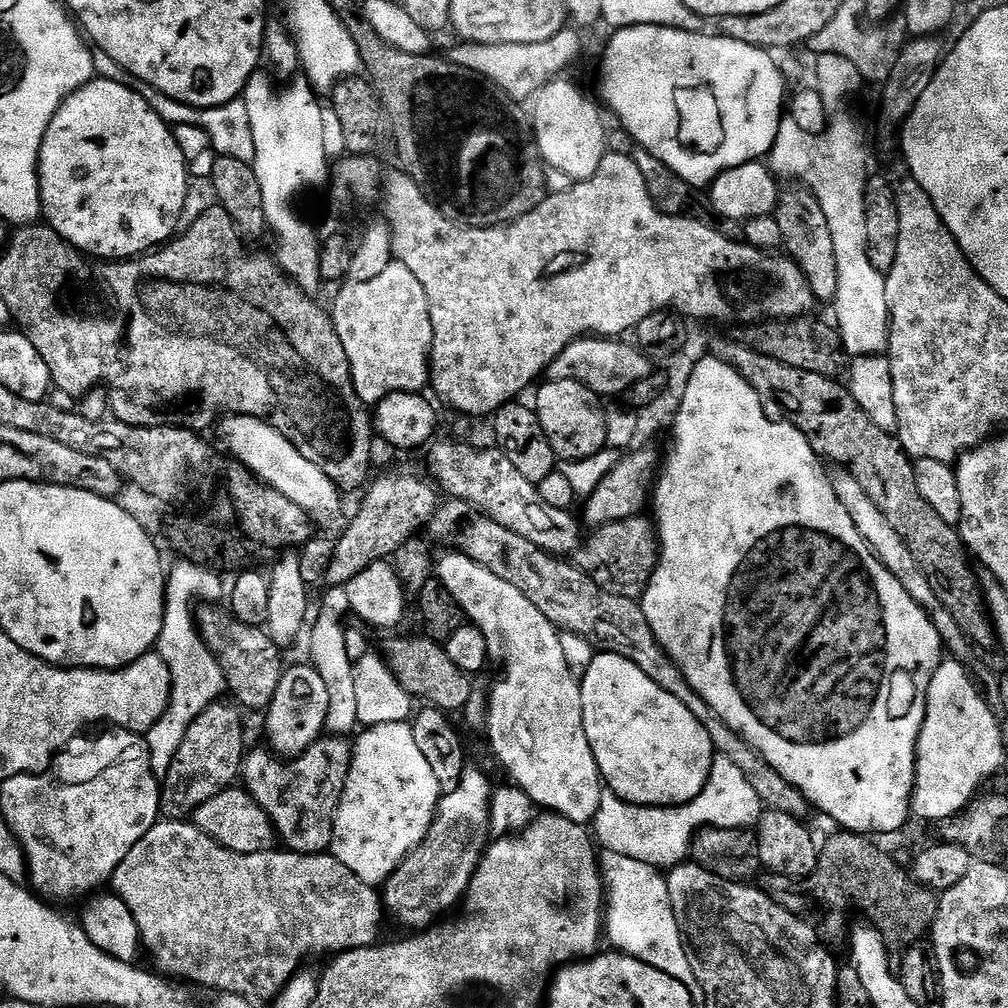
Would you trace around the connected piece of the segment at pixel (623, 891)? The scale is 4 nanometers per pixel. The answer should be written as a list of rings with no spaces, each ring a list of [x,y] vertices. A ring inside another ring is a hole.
[[[604,850],[599,853],[598,863],[600,875],[606,885],[606,940],[613,949],[623,952],[625,956],[633,956],[658,970],[662,974],[670,974],[682,986],[686,986],[693,994],[700,992],[700,984],[696,980],[694,970],[690,966],[688,950],[684,936],[680,933],[678,922],[674,918],[674,906],[670,906],[670,890],[665,873],[654,866],[646,866],[646,862],[638,862],[635,858],[626,858],[626,854],[614,854]]]

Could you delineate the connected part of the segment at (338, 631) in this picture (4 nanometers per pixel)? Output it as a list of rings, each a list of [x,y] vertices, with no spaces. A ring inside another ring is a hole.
[[[332,586],[324,596],[324,609],[312,628],[312,657],[310,663],[313,668],[322,674],[322,683],[330,694],[330,710],[326,714],[325,729],[331,735],[341,738],[347,737],[347,732],[357,731],[359,720],[357,713],[357,700],[354,691],[354,656],[348,653],[348,640],[344,637],[344,628],[340,623],[344,615],[349,615],[349,598],[347,587]]]

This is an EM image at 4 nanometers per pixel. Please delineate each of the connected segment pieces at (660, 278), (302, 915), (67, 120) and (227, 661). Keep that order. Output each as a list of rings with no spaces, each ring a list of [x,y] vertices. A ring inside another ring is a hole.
[[[609,151],[605,154],[598,170],[589,180],[573,183],[572,187],[565,188],[563,192],[545,195],[544,201],[534,210],[530,210],[530,214],[499,228],[466,228],[463,224],[455,224],[453,220],[448,220],[425,196],[424,191],[400,170],[396,170],[384,184],[384,216],[388,229],[392,231],[392,251],[395,259],[404,264],[406,270],[410,270],[414,278],[418,278],[418,282],[422,282],[426,298],[430,302],[430,322],[434,326],[430,357],[431,391],[436,391],[450,407],[457,408],[468,416],[488,418],[504,404],[513,403],[519,397],[516,396],[519,392],[526,391],[528,387],[531,389],[547,373],[554,358],[558,358],[558,354],[562,354],[562,350],[570,346],[570,342],[589,334],[595,334],[600,338],[623,337],[623,332],[631,333],[638,326],[638,322],[642,322],[642,318],[646,318],[652,312],[675,310],[684,318],[703,322],[717,320],[720,324],[747,326],[765,320],[795,320],[798,316],[809,315],[813,311],[812,304],[817,303],[816,295],[810,290],[810,284],[806,282],[802,270],[792,261],[791,256],[773,254],[763,248],[756,248],[753,244],[731,240],[710,230],[710,226],[702,226],[702,222],[687,215],[667,216],[666,213],[659,212],[646,190],[646,178],[642,178],[642,170],[638,170],[631,155],[623,156],[620,152]]]
[[[161,819],[143,838],[126,854],[124,861],[118,866],[118,870],[112,875],[110,888],[115,895],[130,906],[130,914],[134,914],[134,922],[138,922],[140,931],[140,943],[150,955],[156,959],[156,964],[161,973],[168,978],[179,978],[189,985],[201,984],[204,988],[217,988],[217,993],[229,992],[235,996],[241,996],[246,1000],[259,1002],[271,1002],[279,996],[280,992],[292,981],[293,976],[301,971],[303,960],[311,956],[324,956],[327,952],[339,954],[350,952],[353,948],[371,948],[381,939],[380,927],[384,924],[386,909],[381,893],[373,885],[362,882],[338,858],[331,854],[317,854],[303,856],[301,852],[289,852],[287,850],[273,850],[259,852],[258,854],[238,854],[234,850],[226,850],[218,842],[214,842],[205,832],[198,830],[195,823],[183,820]]]
[[[94,78],[89,84],[78,89],[54,114],[40,147],[38,171],[40,173],[40,207],[48,227],[55,230],[65,242],[80,249],[81,253],[89,257],[90,255],[105,256],[103,259],[108,262],[123,262],[129,258],[136,258],[169,243],[177,235],[176,227],[180,224],[180,215],[188,204],[189,162],[175,140],[173,129],[147,104],[141,94],[124,85],[118,85],[117,82],[99,78]]]
[[[216,606],[199,609],[198,627],[200,636],[208,643],[208,649],[222,666],[227,691],[236,695],[235,703],[245,709],[248,707],[267,710],[274,694],[278,694],[278,682],[286,671],[286,663],[280,657],[283,656],[282,650],[268,637],[267,631],[263,627],[246,626],[238,622],[231,611],[219,612]]]

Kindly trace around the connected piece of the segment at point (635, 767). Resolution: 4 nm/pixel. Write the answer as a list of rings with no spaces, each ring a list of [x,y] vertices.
[[[596,652],[580,680],[582,722],[586,742],[594,754],[607,791],[618,794],[628,804],[645,804],[651,808],[679,808],[698,798],[712,773],[714,749],[710,734],[674,694],[666,694],[658,682],[650,682],[634,662],[613,652]]]

